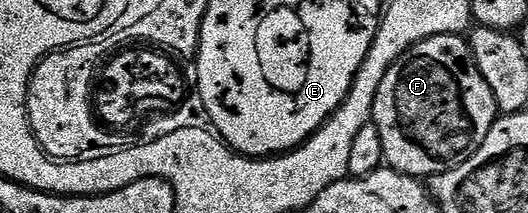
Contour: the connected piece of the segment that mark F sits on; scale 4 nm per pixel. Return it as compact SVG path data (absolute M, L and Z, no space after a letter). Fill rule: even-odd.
M438 35L413 45L385 73L373 105L373 122L381 133L381 149L386 166L400 175L430 177L461 166L489 137L497 108L493 89L481 77L471 44L463 35Z

